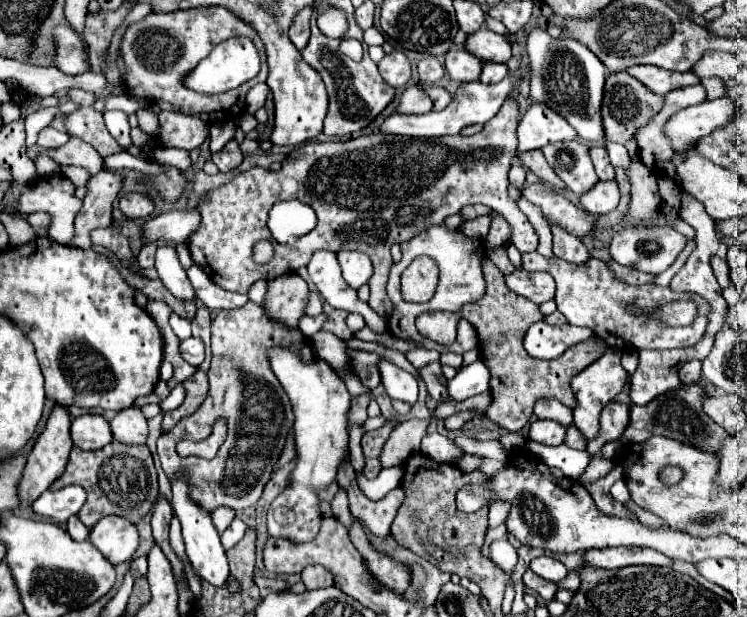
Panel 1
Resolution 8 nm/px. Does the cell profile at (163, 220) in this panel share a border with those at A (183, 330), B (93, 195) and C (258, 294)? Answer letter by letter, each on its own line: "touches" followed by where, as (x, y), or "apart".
A: apart
B: apart
C: apart

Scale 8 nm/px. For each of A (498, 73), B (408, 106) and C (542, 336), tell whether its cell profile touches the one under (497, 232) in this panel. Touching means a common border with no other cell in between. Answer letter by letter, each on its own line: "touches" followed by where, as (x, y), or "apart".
A: apart
B: apart
C: apart

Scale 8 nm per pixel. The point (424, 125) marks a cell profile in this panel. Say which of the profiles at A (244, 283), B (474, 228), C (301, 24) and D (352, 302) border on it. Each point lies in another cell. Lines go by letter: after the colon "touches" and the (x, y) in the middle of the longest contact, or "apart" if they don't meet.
A: touches (417, 137)
B: apart
C: apart
D: apart

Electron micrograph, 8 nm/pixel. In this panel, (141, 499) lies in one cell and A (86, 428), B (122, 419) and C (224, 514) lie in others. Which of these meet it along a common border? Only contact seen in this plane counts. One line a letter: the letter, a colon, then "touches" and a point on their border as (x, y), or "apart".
A: touches (92, 449)
B: touches (128, 443)
C: apart

